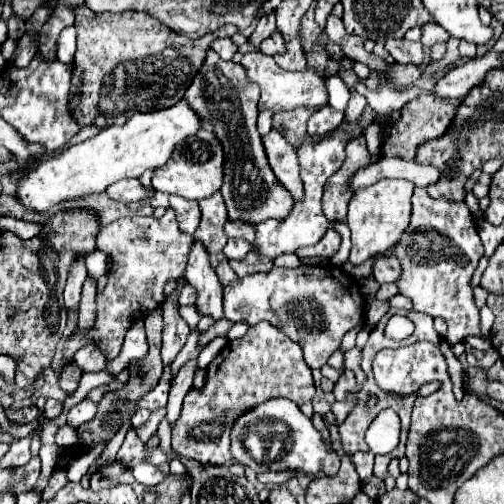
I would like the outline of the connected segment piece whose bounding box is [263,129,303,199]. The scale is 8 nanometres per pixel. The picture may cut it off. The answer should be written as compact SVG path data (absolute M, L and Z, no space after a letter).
M275 129L263 135L263 143L265 143L269 167L273 167L273 173L277 175L277 179L285 185L285 189L291 193L293 199L301 199L303 183L299 179L299 161L297 161L295 149Z

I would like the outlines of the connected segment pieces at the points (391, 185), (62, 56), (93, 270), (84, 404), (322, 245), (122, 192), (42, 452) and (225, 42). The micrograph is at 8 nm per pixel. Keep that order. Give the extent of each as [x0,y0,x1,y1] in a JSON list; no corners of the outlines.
[[347,179,415,263],[57,27,75,65],[85,249,107,279],[67,401,97,429],[297,229,341,259],[107,179,155,203],[35,444,59,494],[211,39,237,61]]

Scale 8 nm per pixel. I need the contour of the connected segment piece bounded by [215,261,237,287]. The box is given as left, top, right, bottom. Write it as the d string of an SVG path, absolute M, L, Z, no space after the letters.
M221 261L215 271L217 271L217 277L219 277L219 281L221 281L223 287L229 285L233 279L237 279L237 275L233 273L233 269L229 267L229 261Z

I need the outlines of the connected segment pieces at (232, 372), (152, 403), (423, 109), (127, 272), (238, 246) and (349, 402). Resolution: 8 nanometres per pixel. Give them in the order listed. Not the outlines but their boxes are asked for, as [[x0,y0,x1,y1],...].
[[173,321,315,465],[136,365,171,411],[381,91,457,159],[63,209,193,363],[223,239,249,261],[331,397,357,425]]

